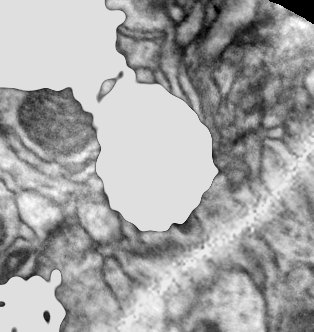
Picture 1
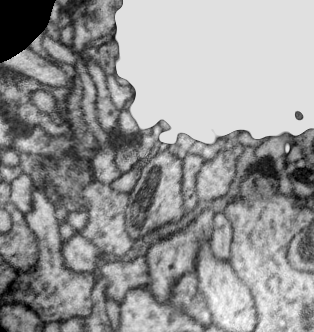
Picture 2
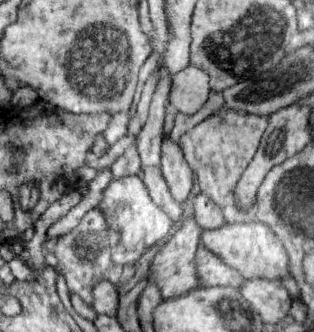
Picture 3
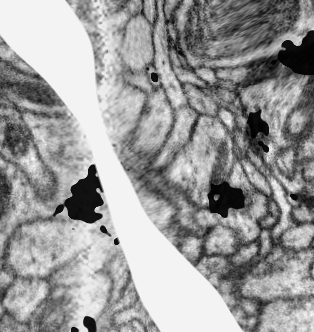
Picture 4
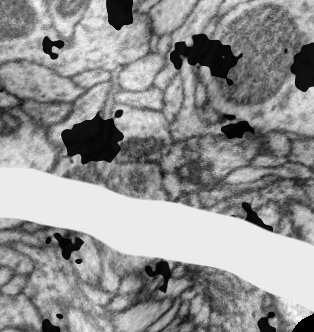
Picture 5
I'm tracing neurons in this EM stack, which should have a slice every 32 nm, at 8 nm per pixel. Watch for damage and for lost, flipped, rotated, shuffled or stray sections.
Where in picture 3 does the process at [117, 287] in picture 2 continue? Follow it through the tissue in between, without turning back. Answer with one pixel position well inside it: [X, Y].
[149, 299]

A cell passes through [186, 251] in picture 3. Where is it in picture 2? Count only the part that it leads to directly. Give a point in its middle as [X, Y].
[167, 257]

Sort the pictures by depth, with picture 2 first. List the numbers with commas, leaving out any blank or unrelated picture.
2, 1, 5, 4, 3

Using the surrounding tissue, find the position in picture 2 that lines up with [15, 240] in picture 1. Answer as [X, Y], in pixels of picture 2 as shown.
[304, 160]

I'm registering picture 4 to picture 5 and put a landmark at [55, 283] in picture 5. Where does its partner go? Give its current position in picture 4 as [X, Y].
[226, 284]

